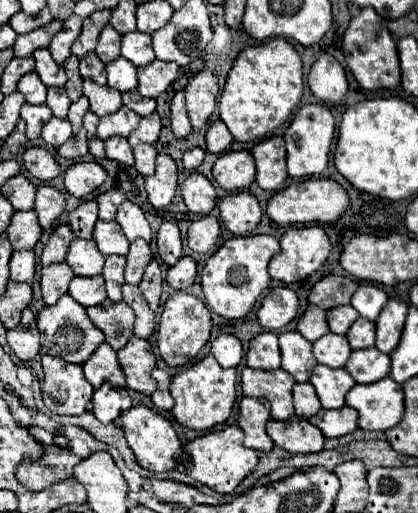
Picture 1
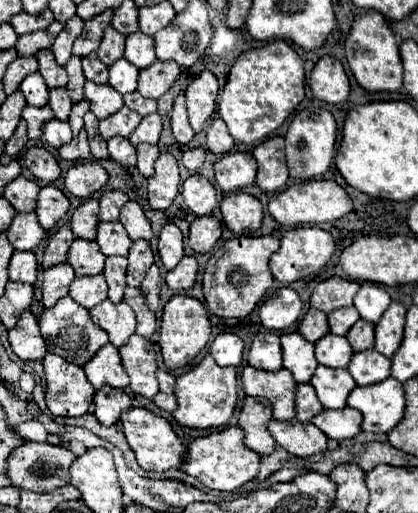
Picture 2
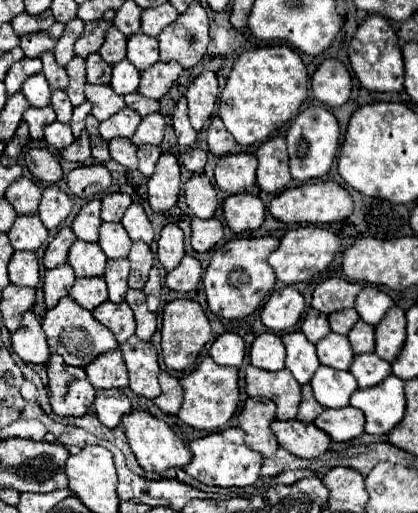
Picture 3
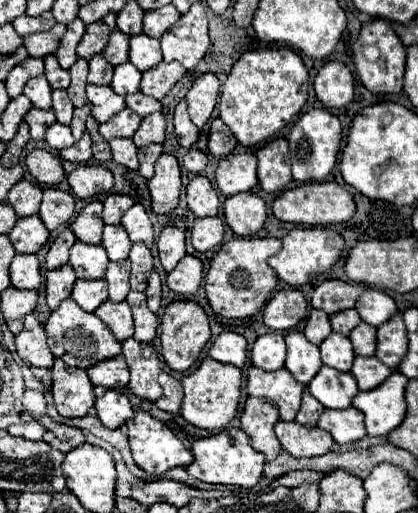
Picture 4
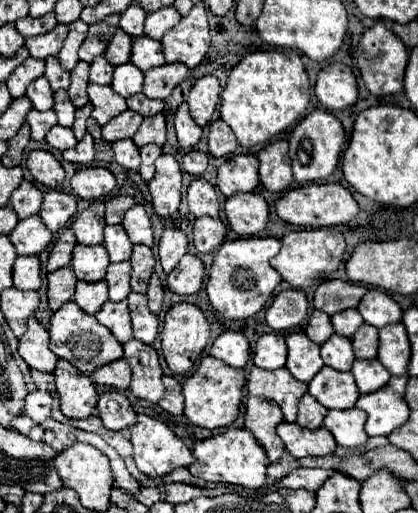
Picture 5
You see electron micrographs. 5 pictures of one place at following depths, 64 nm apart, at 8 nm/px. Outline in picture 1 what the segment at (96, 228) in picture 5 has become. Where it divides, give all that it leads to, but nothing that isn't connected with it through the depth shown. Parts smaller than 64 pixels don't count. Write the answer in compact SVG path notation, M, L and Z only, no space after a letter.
M96 200L82 202L76 210L68 214L68 226L78 238L92 238L94 224L98 220L98 204Z

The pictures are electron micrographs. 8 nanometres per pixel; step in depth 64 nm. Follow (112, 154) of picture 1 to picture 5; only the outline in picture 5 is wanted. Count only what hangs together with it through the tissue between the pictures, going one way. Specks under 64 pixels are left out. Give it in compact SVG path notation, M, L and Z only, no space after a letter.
M128 138L128 140L116 140L112 144L112 150L114 150L114 160L128 168L128 170L138 170L140 166L140 152L136 148L136 144Z

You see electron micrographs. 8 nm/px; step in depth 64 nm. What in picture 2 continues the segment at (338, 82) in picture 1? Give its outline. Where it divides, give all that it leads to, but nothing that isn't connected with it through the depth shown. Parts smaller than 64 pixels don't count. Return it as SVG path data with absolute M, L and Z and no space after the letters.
M322 56L316 62L316 66L312 68L308 86L318 100L328 104L344 102L350 92L350 82L344 72L344 66L340 64L340 60L332 56Z

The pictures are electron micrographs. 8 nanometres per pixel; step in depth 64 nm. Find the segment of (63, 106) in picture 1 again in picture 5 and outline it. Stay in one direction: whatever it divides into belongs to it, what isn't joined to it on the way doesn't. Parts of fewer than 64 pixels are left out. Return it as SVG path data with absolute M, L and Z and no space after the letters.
M56 90L56 92L54 92L54 112L58 114L58 124L62 124L62 126L72 126L74 110L76 110L76 108L74 108L72 102L68 100L66 90Z

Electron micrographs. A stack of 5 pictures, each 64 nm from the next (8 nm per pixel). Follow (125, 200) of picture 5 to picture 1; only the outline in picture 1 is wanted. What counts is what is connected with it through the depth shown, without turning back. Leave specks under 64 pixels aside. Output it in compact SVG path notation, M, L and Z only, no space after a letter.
M108 190L102 192L96 200L100 204L100 220L114 220L116 208L126 200L126 194L122 190Z

